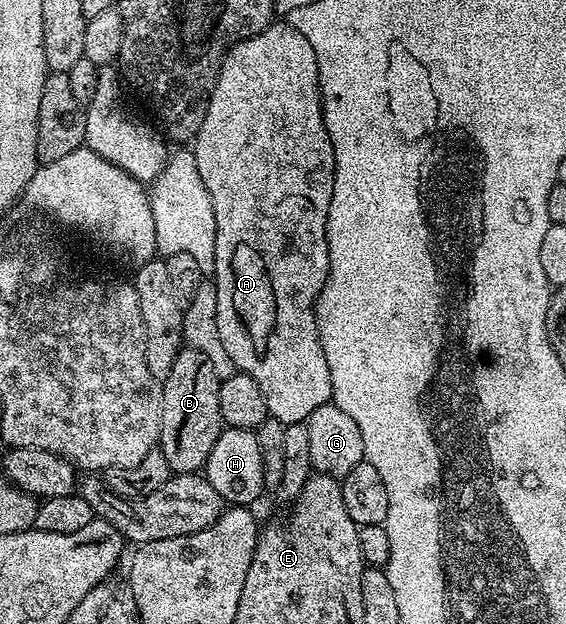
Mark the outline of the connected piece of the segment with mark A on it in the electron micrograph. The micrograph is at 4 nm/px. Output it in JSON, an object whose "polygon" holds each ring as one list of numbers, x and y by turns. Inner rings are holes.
{"polygon":[[272,22,265,30,239,40,228,48,223,64,219,68,215,88,211,91,205,122,201,122,201,130,197,130,195,135,193,151,197,162,197,174,201,174,201,182,205,182,205,190,209,194,209,202,213,202,215,215,213,283,217,294,217,333,220,334,221,345,235,363,236,369,249,374,249,378,257,382,261,390,261,398,265,398,267,415,277,418,277,422,285,426,304,423,309,418,309,414,317,410,317,406,331,400,331,371,329,362,325,362,325,350,321,350,315,317,315,300,325,286,329,274,327,215,329,202,333,198,333,174,335,173,333,142,329,142,329,134,325,130,323,121,323,99,319,93,317,54,313,54,313,46,309,46,305,34,301,34,290,22,283,22,283,24]]}

